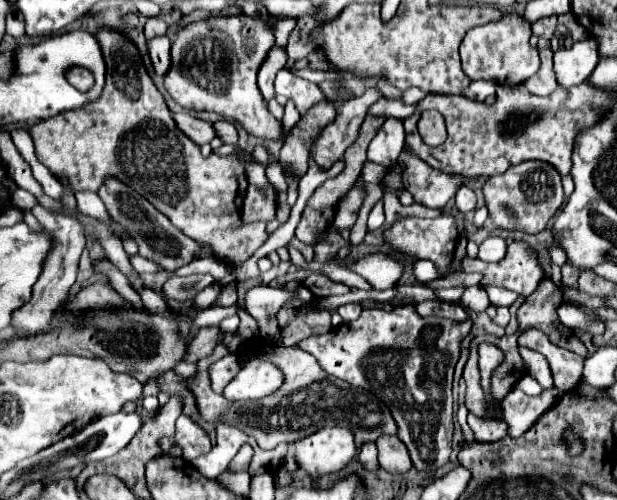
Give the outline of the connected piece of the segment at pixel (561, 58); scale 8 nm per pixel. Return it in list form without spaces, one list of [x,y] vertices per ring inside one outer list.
[[[594,38],[574,42],[570,48],[560,48],[554,52],[554,72],[564,88],[572,88],[584,82],[590,72],[594,72],[596,64],[598,52]]]

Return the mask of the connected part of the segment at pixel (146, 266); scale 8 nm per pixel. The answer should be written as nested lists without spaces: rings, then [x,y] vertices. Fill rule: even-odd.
[[[140,254],[130,256],[130,264],[132,264],[132,268],[134,268],[138,274],[144,274],[144,272],[162,272],[162,270],[164,270],[160,264],[150,262],[150,260],[142,258]]]

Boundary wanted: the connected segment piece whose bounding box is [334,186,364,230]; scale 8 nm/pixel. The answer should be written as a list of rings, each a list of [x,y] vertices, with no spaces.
[[[352,186],[350,192],[348,192],[348,196],[346,196],[346,200],[338,204],[338,212],[336,212],[336,220],[334,220],[334,226],[338,230],[354,226],[356,212],[358,212],[358,208],[362,204],[362,198],[364,198],[364,194],[362,194],[360,186]]]

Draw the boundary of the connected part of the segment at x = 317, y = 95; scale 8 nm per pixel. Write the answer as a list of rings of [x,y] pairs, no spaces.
[[[290,70],[278,72],[274,88],[276,88],[276,94],[284,94],[284,96],[292,98],[296,102],[296,108],[298,108],[300,114],[304,114],[310,106],[314,106],[316,102],[326,98],[316,84],[312,84],[304,78],[298,78]]]

